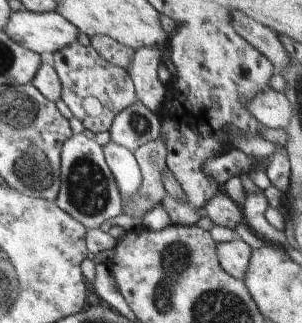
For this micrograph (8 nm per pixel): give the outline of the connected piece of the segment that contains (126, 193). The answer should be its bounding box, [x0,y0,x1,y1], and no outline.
[103,141,142,201]

